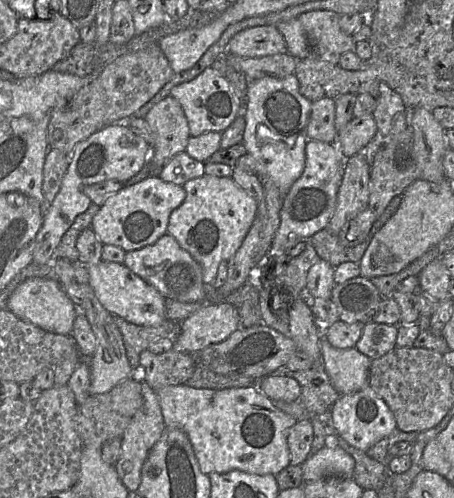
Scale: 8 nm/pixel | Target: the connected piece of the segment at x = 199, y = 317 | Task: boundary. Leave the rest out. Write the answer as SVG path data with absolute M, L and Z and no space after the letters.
M226 302L209 303L182 321L179 331L173 336L172 350L197 354L209 345L224 341L237 329L238 311L235 306Z

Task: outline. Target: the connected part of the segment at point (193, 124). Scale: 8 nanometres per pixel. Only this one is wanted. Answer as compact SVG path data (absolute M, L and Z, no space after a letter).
M212 67L206 68L195 79L174 87L170 96L180 102L188 121L190 135L194 137L210 131L223 132L240 115L240 99L232 85Z

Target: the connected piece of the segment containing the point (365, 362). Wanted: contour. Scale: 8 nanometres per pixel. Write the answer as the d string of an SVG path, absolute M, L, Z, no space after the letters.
M321 330L320 349L323 367L339 395L352 394L369 384L369 369L372 360L355 347L338 349L325 339Z

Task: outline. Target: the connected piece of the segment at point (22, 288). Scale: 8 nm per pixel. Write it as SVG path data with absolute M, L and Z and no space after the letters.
M32 277L20 283L10 295L6 309L48 332L69 335L77 317L76 307L62 285L51 278Z

